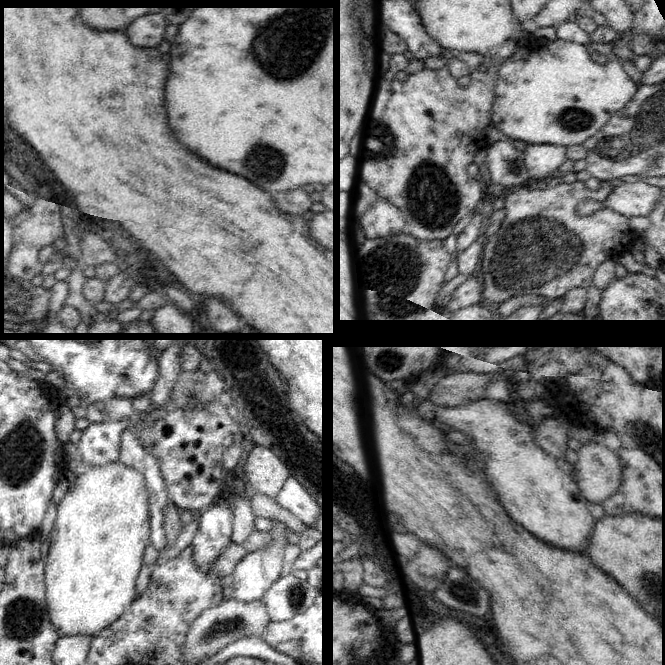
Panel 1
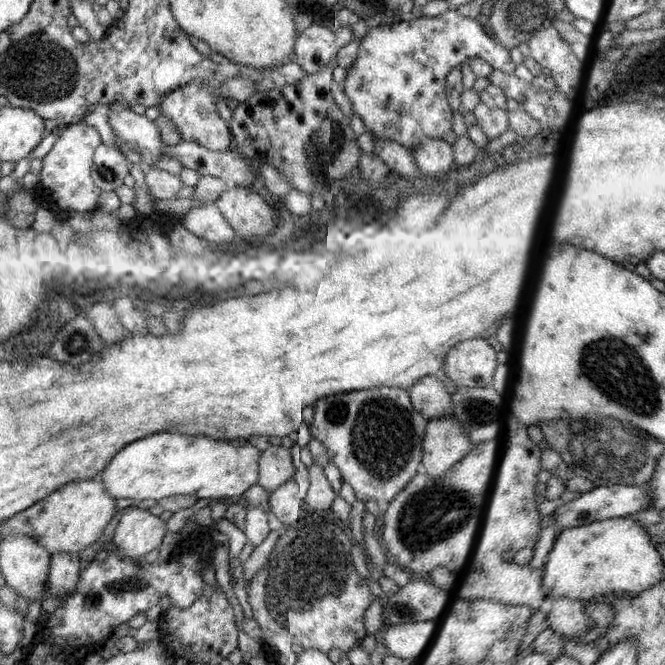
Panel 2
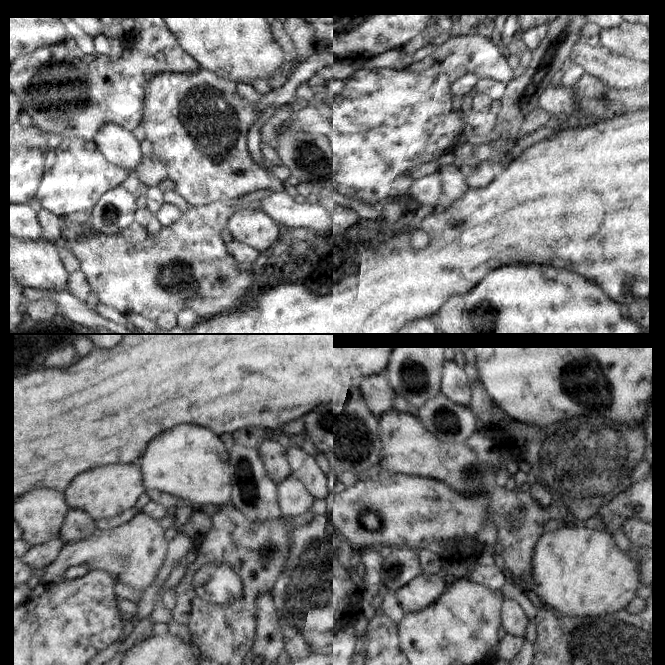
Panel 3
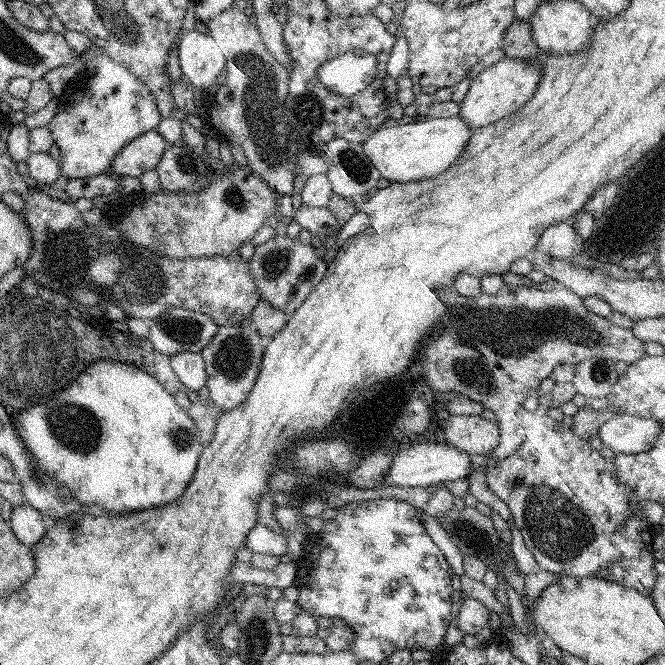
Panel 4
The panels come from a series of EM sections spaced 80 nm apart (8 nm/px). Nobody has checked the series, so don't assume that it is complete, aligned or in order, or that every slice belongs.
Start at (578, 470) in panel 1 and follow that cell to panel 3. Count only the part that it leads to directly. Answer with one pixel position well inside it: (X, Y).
(134, 551)

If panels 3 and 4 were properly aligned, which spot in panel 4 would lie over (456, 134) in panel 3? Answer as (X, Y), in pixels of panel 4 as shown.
(309, 584)

